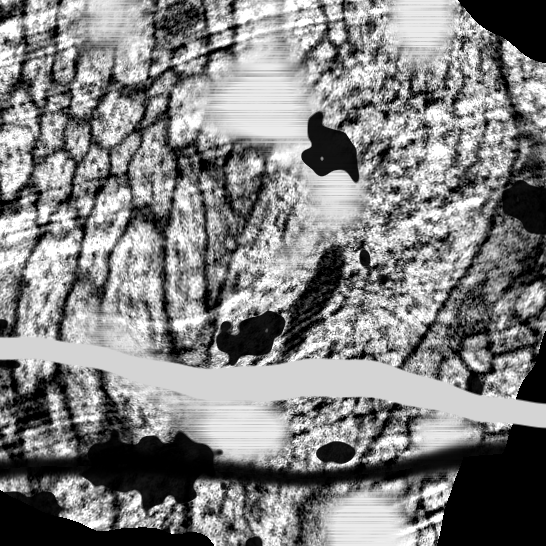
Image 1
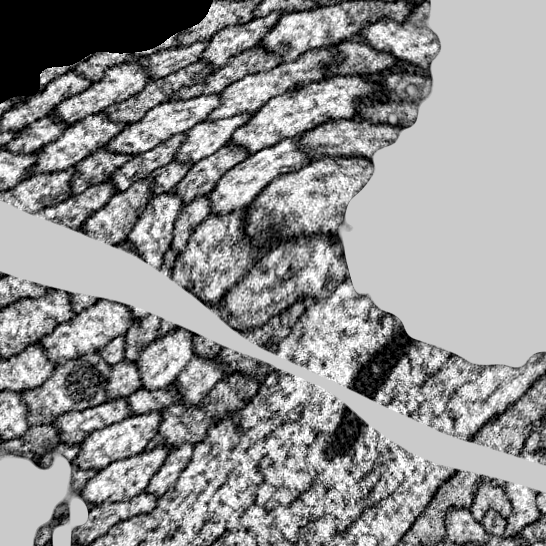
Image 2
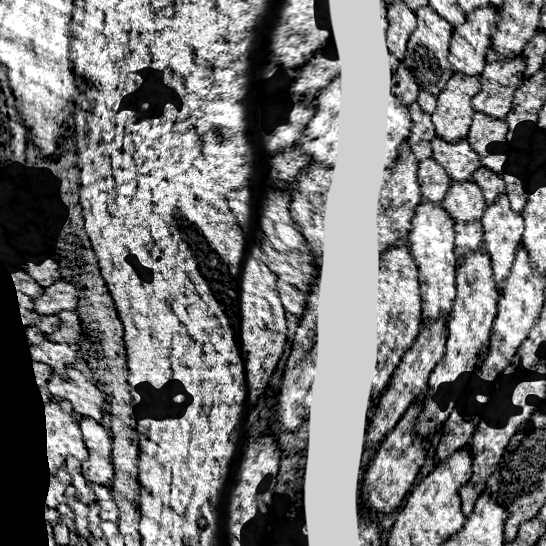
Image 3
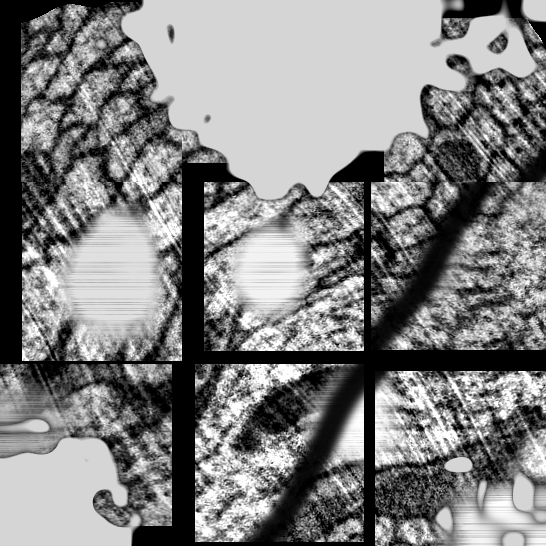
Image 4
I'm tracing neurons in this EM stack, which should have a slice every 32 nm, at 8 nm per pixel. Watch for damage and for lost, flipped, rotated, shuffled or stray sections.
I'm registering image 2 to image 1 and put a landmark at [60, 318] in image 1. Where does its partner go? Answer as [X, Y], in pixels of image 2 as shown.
[323, 122]

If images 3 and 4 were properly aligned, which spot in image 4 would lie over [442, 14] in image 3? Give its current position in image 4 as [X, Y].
[491, 108]

